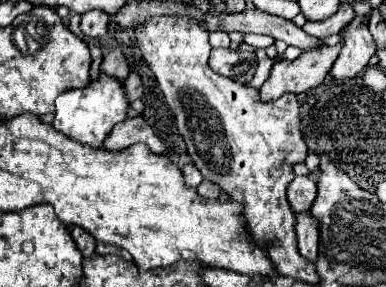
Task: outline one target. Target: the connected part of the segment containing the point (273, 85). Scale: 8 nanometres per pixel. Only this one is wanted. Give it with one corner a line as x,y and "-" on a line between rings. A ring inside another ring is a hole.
340,43
316,51
312,49
308,53
302,53
294,61
276,61
270,77
258,89
260,101
274,101
284,93
304,93
312,87
318,87
330,73
338,53

